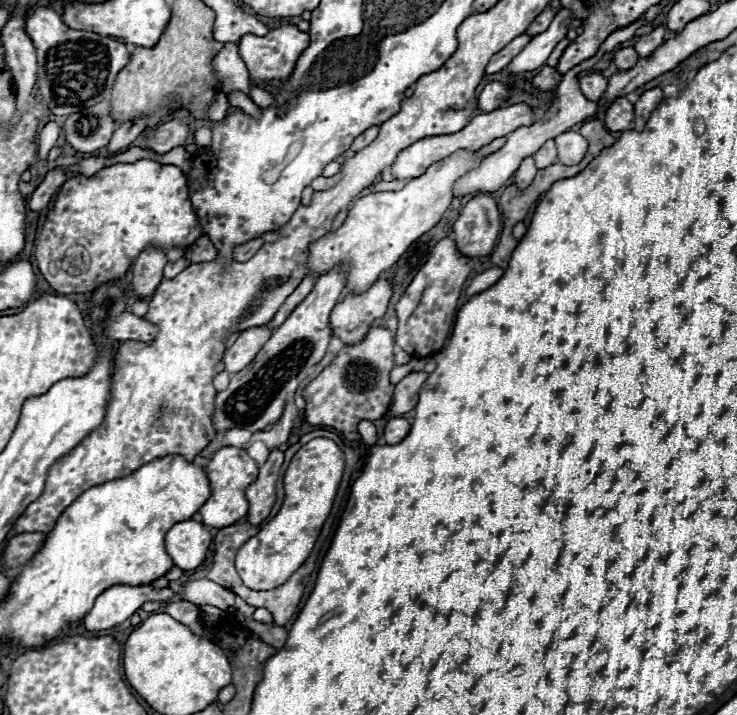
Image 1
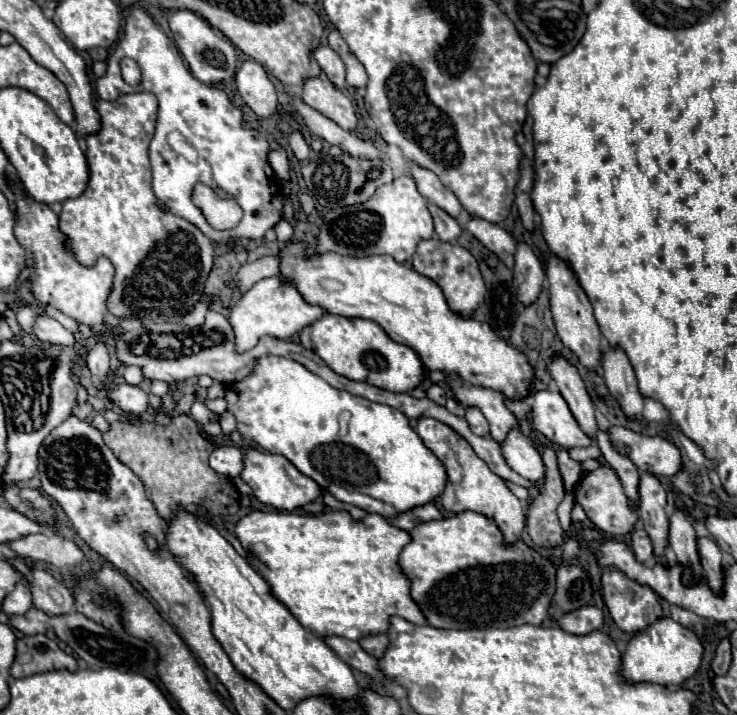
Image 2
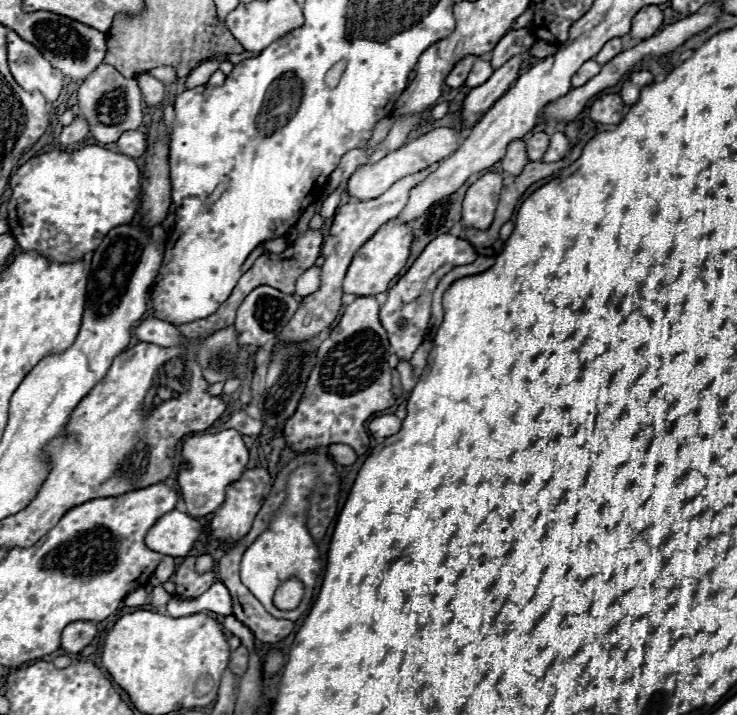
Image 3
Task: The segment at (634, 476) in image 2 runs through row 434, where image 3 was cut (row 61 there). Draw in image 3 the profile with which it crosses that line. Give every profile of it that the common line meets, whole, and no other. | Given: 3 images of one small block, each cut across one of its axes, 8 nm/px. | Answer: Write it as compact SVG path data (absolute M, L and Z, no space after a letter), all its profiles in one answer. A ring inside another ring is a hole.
M614 38L610 42L604 44L604 48L598 52L598 56L594 58L598 64L606 64L608 60L612 60L616 54L622 52L622 40L620 38Z

